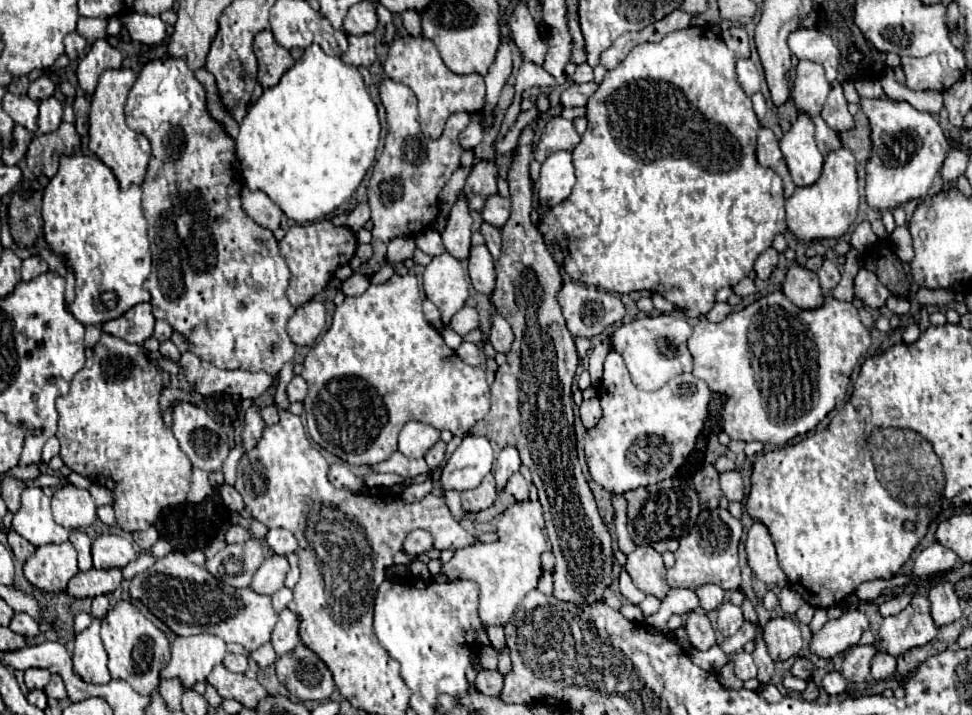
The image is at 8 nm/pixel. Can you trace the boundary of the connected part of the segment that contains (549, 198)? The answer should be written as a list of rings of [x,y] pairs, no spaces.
[[[557,151],[545,159],[541,165],[539,181],[537,181],[537,195],[541,207],[555,207],[565,201],[575,185],[573,173],[573,159],[569,151]]]

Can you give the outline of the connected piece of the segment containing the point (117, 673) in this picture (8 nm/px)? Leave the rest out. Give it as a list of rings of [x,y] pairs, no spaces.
[[[129,599],[117,601],[115,607],[109,609],[101,625],[101,639],[109,655],[109,671],[113,679],[123,679],[131,683],[131,687],[141,695],[149,695],[157,689],[159,673],[171,657],[169,641],[167,635],[159,627],[155,627]]]

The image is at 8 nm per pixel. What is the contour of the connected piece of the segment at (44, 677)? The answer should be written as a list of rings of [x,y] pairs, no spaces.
[[[27,669],[25,671],[25,685],[29,691],[43,689],[51,679],[51,673],[47,669]]]

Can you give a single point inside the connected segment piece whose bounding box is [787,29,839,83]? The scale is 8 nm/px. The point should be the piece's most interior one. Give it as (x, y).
(811, 44)

